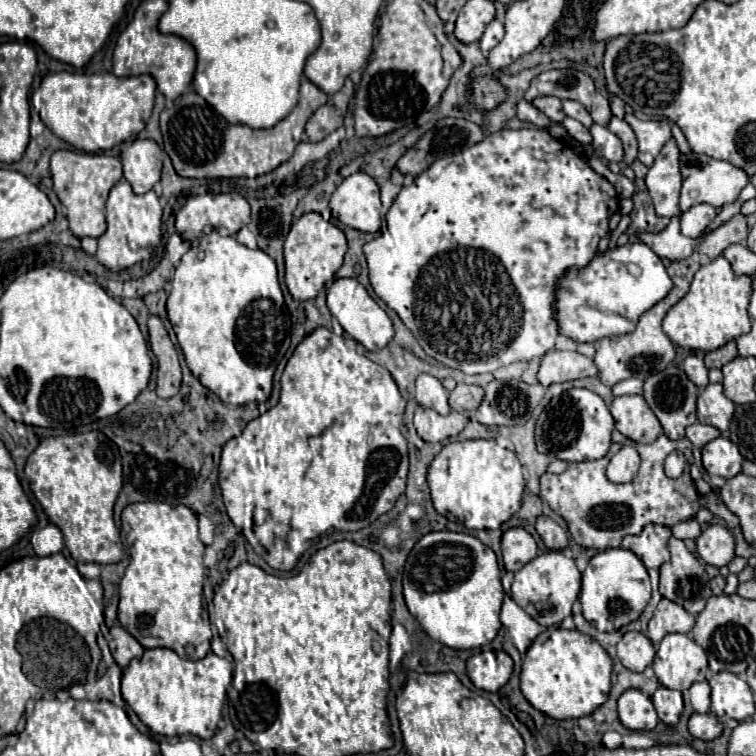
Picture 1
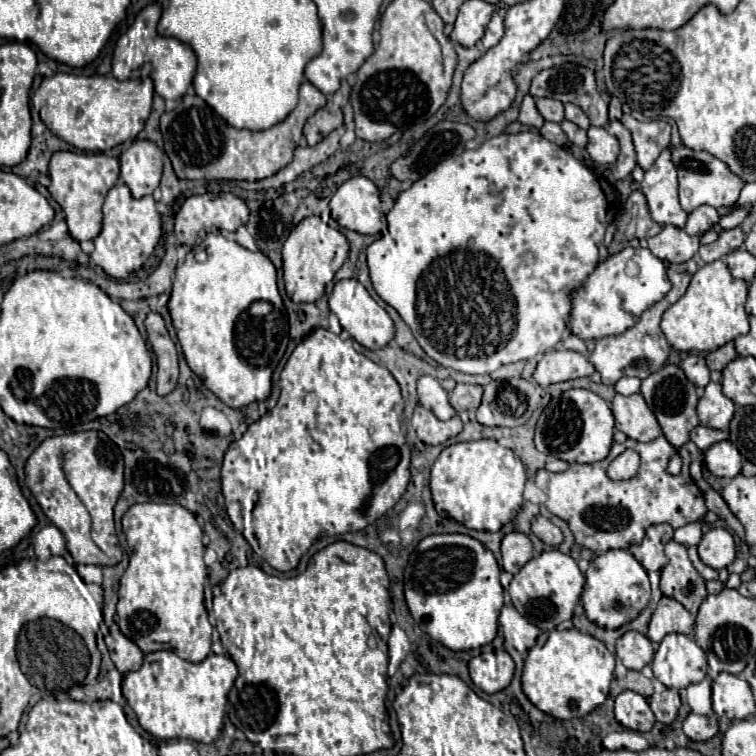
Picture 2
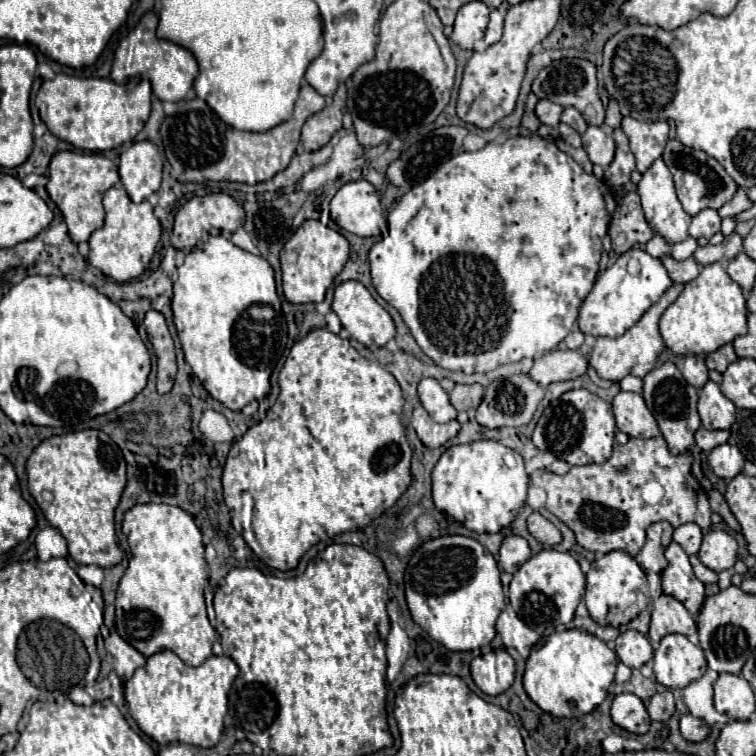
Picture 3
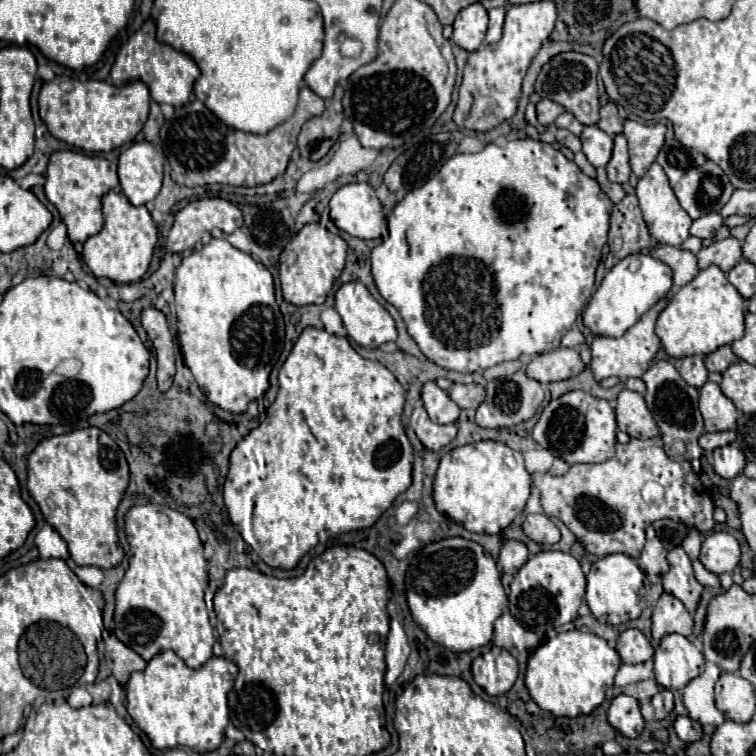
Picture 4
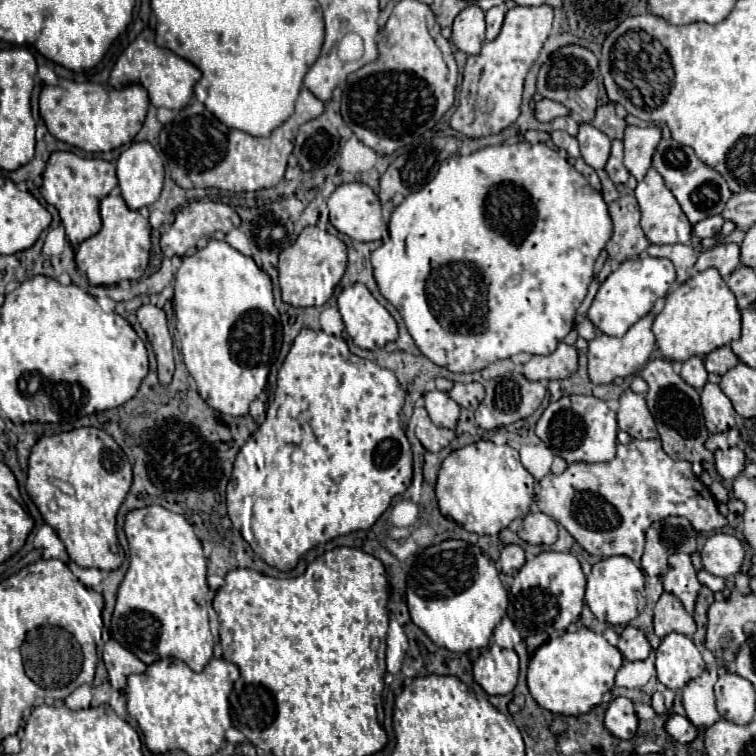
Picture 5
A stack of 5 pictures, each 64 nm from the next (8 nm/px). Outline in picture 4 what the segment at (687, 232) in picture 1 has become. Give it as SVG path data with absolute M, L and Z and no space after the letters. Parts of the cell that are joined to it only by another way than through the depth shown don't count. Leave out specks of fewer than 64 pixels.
M708 212L706 216L700 216L698 220L692 222L690 226L690 234L698 236L698 238L714 238L714 234L720 230L722 226L722 216L718 212Z

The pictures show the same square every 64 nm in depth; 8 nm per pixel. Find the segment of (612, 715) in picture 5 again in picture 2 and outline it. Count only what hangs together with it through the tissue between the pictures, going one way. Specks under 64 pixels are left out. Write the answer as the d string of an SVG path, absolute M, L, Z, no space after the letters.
M626 690L616 698L614 714L624 728L636 730L636 732L648 732L656 724L654 712L650 710L648 700L632 690Z

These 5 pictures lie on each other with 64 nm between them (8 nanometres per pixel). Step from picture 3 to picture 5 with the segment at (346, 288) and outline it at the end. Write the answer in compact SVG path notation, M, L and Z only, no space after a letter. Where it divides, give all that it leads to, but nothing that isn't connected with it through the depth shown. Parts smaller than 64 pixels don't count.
M350 284L346 286L338 296L338 310L342 314L346 332L354 340L358 348L376 350L382 348L386 342L394 342L398 338L398 326L396 320L390 316L390 312L370 294L370 290L364 284Z

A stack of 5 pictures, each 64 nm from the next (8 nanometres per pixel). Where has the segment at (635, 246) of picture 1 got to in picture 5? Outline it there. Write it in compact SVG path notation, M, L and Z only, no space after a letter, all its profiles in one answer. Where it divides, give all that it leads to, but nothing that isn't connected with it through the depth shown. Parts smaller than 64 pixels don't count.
M642 256L638 260L624 260L598 288L594 302L588 310L588 320L596 330L608 336L624 336L628 328L640 320L644 314L648 314L656 300L658 294L664 298L670 290L670 286L676 280L676 272L670 260L666 258L652 258L652 256Z

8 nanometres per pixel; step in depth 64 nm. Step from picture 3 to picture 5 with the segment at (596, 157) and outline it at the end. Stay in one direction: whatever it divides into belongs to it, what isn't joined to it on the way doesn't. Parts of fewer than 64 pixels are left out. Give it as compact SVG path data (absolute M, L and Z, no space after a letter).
M580 124L576 138L580 142L580 152L586 164L590 164L594 170L604 168L610 156L610 138L592 124Z

